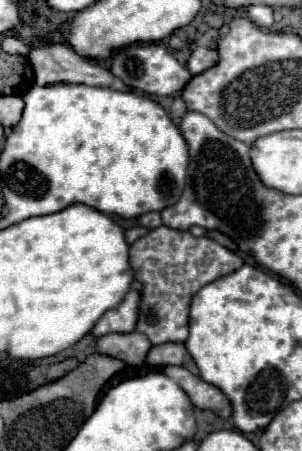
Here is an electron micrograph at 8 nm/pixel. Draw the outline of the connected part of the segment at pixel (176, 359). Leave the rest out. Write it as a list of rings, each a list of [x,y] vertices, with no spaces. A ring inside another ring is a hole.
[[[164,343],[164,345],[156,345],[148,351],[146,363],[150,367],[168,367],[168,365],[178,365],[178,367],[186,367],[192,373],[196,373],[196,365],[192,361],[192,357],[188,355],[186,347],[182,343]]]

